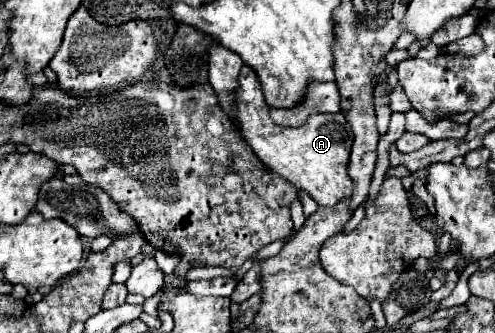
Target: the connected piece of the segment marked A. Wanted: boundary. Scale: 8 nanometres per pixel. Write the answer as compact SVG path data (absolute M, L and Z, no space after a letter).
M244 65L240 71L240 89L236 91L236 119L240 123L242 137L258 155L258 159L274 173L282 175L296 189L306 191L318 205L332 207L352 195L352 179L348 175L348 161L352 149L352 131L342 113L336 115L312 115L298 129L284 129L276 125L264 101L260 81L256 73Z

